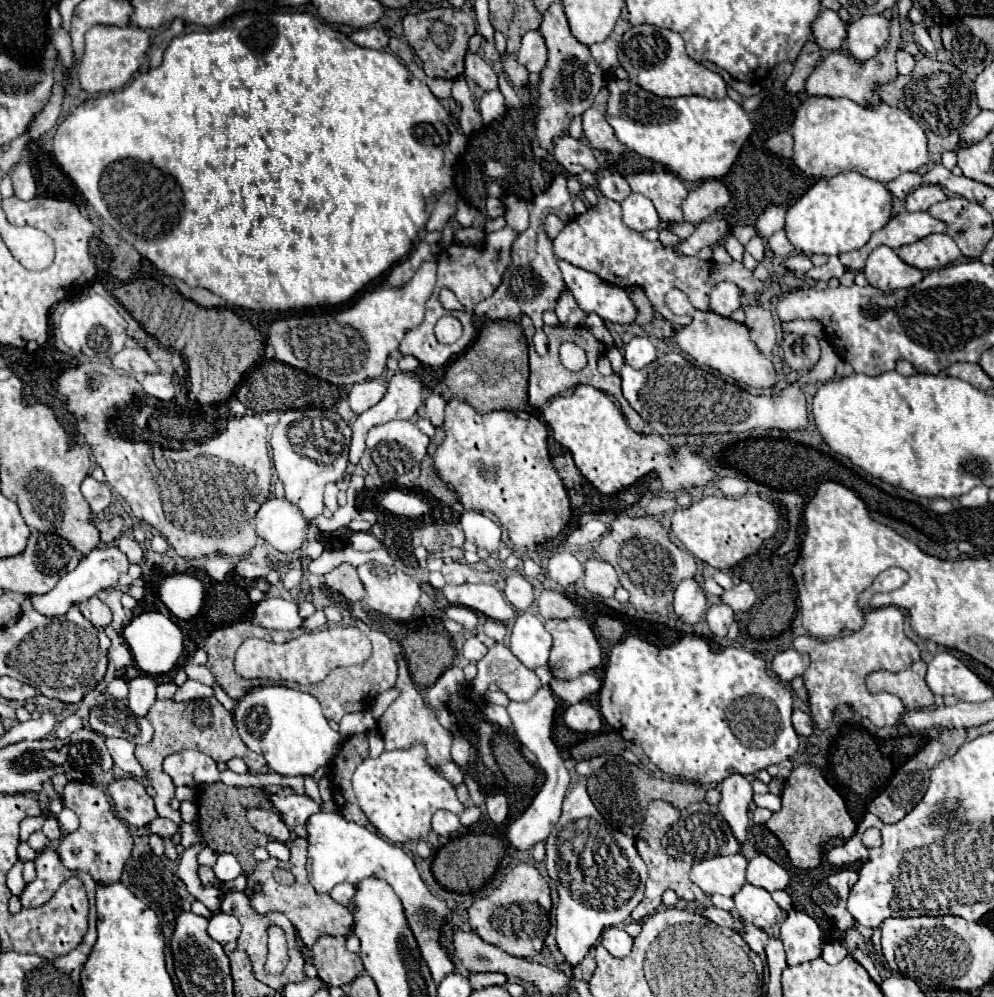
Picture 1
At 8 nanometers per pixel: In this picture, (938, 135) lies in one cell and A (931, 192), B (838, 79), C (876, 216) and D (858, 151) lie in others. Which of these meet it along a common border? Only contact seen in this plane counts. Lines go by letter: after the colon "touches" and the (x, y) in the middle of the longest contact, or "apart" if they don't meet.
A: apart
B: touches (882, 82)
C: apart
D: touches (913, 120)

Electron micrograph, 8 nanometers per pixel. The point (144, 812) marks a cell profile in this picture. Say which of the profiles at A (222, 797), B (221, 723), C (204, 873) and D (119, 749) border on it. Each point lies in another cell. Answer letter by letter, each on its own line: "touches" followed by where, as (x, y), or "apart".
A: apart
B: touches (154, 806)
C: apart
D: touches (136, 777)

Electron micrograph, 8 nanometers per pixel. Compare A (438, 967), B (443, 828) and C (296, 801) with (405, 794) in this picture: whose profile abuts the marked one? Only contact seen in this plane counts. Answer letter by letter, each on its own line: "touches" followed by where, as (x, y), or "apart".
A: touches (384, 837)
B: touches (438, 810)
C: apart

